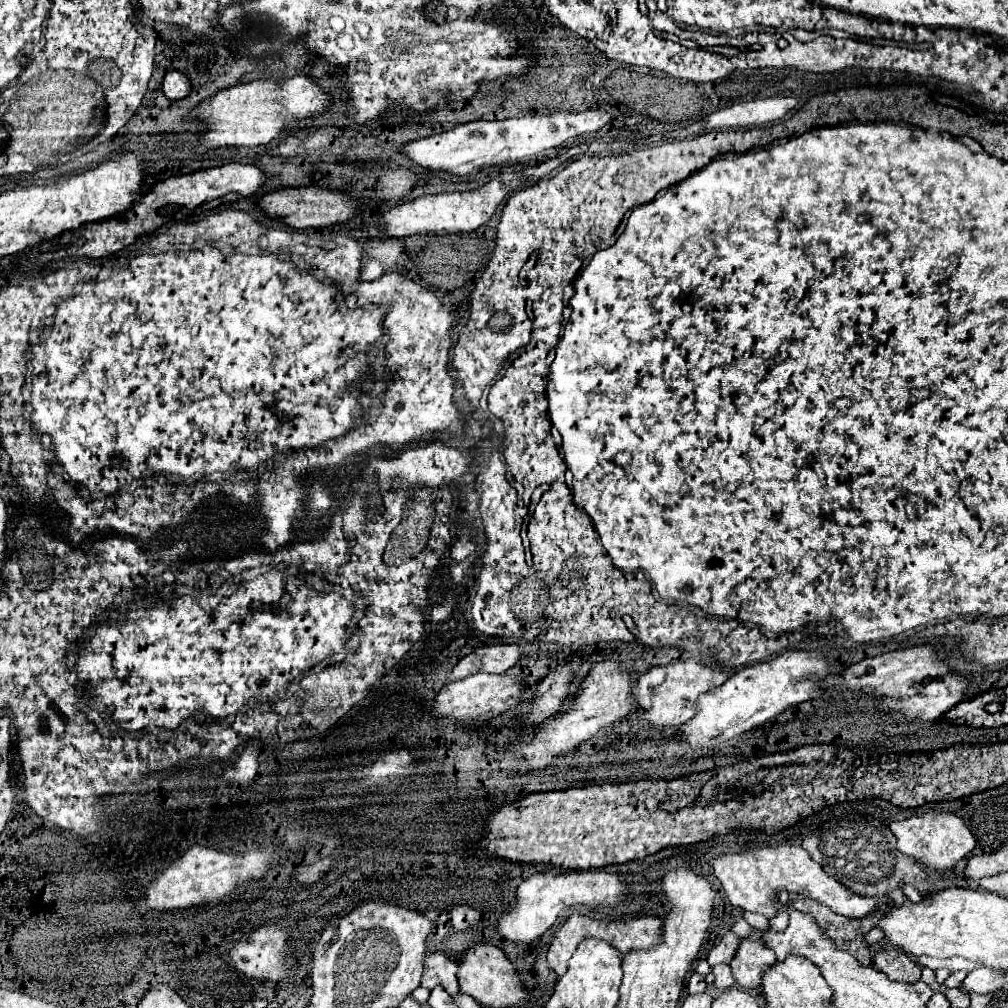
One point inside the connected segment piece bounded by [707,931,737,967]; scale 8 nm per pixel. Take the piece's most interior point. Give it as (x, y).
(723, 953)

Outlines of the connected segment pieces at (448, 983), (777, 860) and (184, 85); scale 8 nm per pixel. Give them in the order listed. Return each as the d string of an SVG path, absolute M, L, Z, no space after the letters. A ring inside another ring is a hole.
M441 951L427 953L421 985L427 989L433 989L435 985L443 985L443 989L449 995L455 995L455 993L459 993L455 973L457 973L457 963L453 959L449 959L445 953L441 953Z
M757 847L751 851L727 853L713 859L715 877L721 881L727 899L745 911L755 911L765 915L767 919L775 915L775 895L781 889L809 895L831 907L831 911L845 917L865 917L869 915L881 901L877 897L861 897L851 893L837 879L827 877L819 863L815 863L803 847Z
M167 71L163 77L163 93L169 99L183 99L189 95L191 83L183 75L175 75L175 71Z

